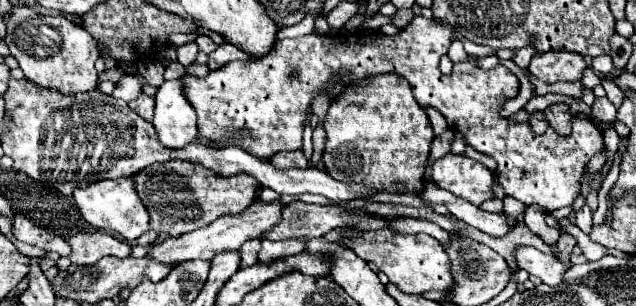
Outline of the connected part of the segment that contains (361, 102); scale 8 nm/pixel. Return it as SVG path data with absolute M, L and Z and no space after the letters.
M385 73L369 81L361 81L355 89L349 87L341 97L337 97L331 103L325 117L325 131L327 131L327 145L323 151L323 163L333 179L345 181L347 185L349 183L369 185L385 193L417 193L417 189L423 189L429 149L435 135L427 113L417 105L411 87L403 77Z

